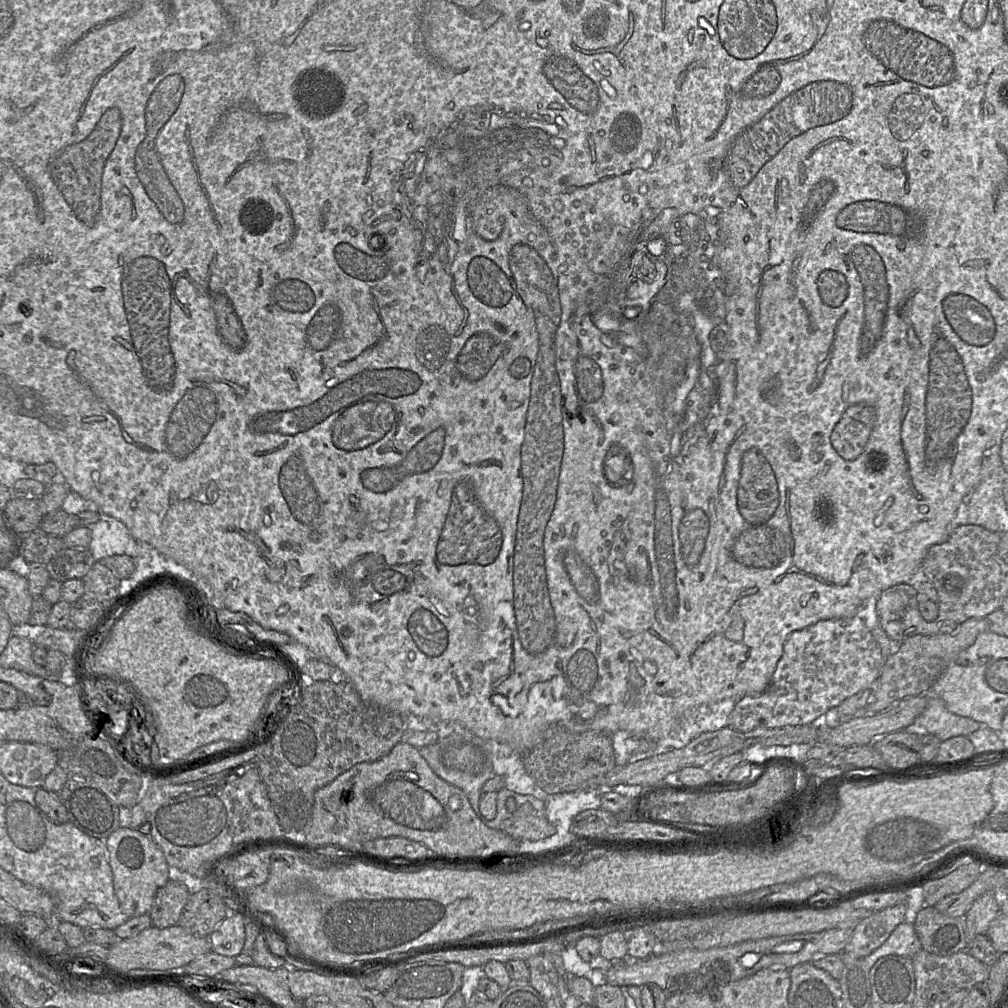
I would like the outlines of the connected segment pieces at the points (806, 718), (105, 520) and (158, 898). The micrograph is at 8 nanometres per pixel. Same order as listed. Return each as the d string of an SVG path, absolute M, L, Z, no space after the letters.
M858 616L819 621L791 633L766 690L740 698L728 717L728 727L740 732L756 728L803 726L819 722L847 698L879 678L884 657L872 632Z
M100 514L100 519L92 525L87 525L92 532L88 546L95 561L113 555L127 555L126 548L130 539L127 527L118 519Z
M169 880L160 887L148 912L152 925L165 928L176 925L190 896L190 888L180 881Z

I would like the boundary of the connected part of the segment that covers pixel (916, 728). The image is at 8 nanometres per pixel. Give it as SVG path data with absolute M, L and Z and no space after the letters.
M928 696L923 712L905 730L919 735L933 735L940 741L957 736L968 736L986 727L984 724L951 713L937 696Z

